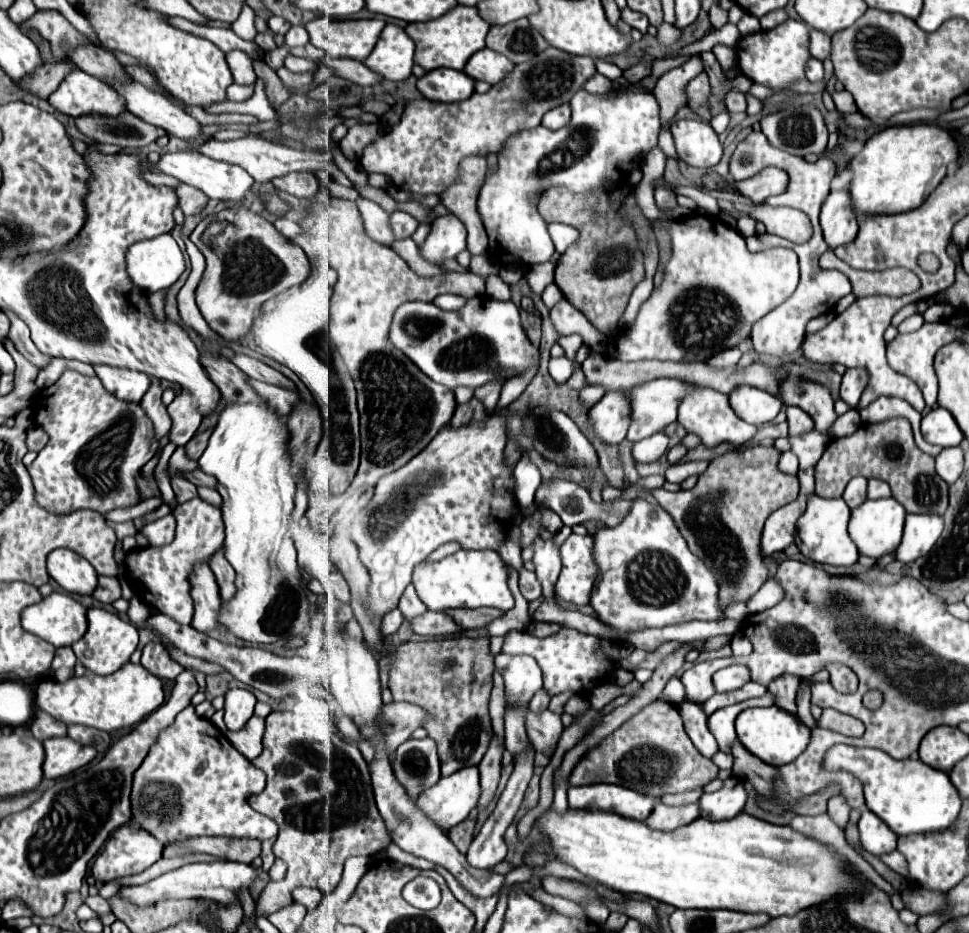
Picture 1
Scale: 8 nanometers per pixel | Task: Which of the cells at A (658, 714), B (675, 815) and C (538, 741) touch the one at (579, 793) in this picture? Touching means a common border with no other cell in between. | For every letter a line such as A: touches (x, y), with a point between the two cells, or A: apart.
A: touches (618, 785)
B: touches (651, 811)
C: apart

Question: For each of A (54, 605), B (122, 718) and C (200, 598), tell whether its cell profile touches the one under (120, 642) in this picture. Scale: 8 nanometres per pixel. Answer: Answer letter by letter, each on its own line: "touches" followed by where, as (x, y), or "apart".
A: touches (86, 628)
B: touches (109, 673)
C: apart

